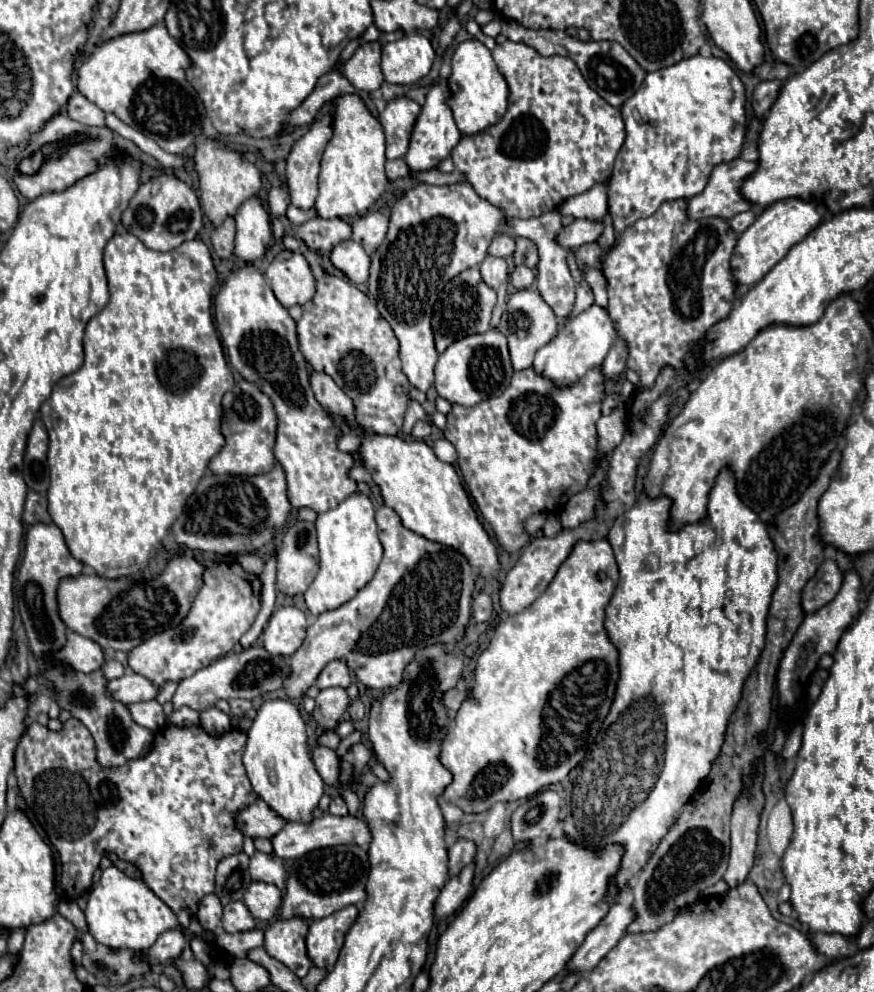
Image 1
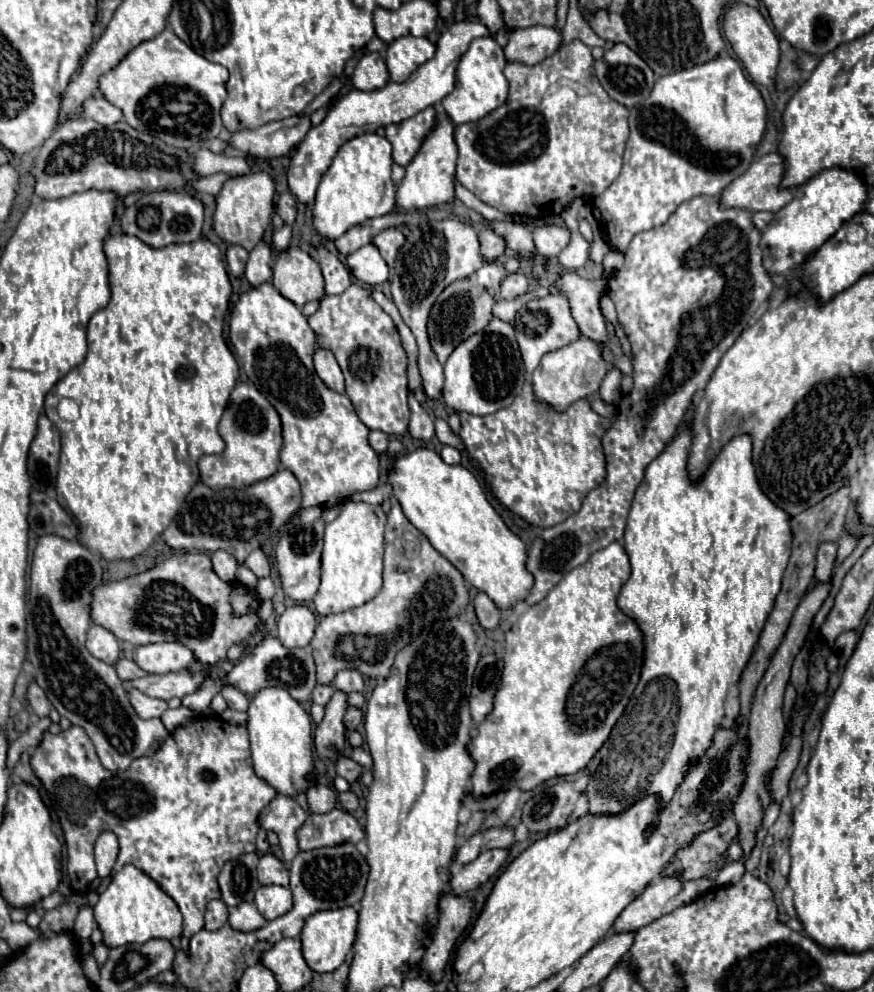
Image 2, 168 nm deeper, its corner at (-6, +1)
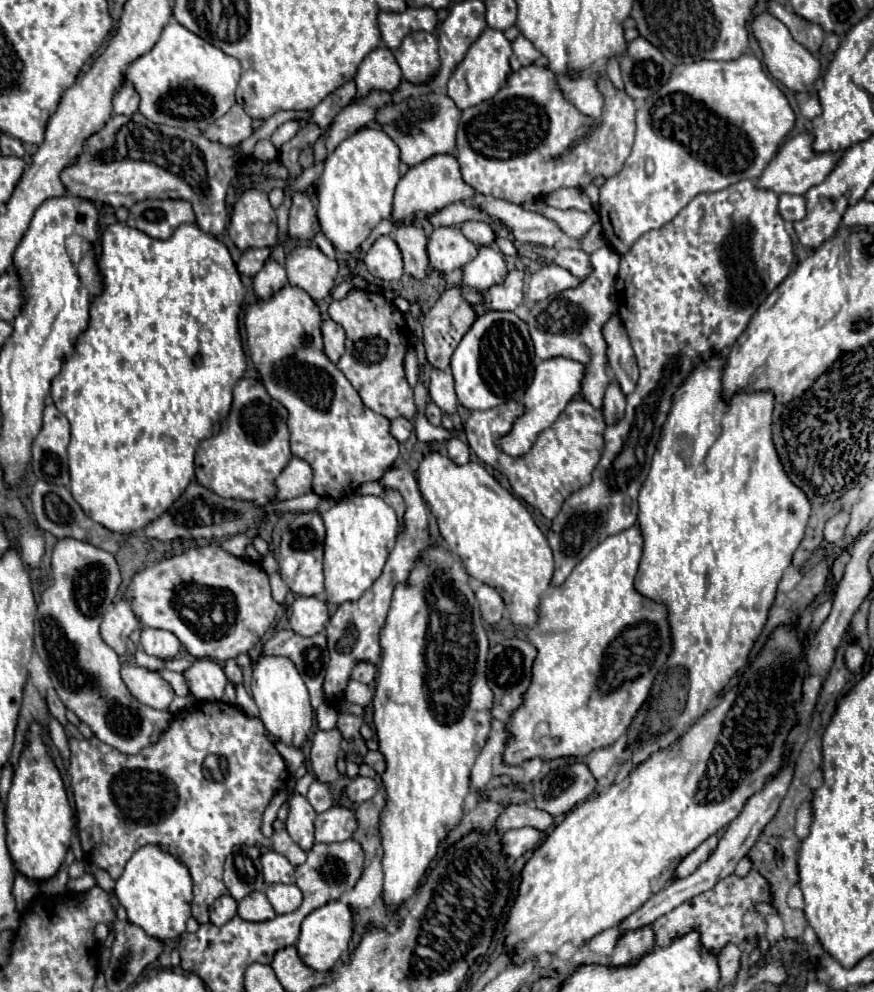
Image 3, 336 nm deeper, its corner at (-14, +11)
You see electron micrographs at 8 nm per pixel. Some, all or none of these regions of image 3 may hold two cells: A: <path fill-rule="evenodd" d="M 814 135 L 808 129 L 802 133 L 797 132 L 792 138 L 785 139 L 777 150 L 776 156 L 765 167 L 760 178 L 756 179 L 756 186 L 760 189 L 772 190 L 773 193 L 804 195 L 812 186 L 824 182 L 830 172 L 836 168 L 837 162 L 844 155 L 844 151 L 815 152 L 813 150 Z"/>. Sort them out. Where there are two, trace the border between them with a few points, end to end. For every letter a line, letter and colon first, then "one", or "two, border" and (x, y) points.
A: one

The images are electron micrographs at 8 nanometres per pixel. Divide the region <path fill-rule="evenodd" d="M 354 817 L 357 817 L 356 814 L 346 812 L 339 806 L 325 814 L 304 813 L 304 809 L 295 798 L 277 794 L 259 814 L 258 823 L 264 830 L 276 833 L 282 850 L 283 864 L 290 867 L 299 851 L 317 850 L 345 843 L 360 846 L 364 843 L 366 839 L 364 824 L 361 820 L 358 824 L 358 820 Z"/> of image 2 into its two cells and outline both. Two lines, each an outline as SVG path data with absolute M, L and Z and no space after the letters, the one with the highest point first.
M277 794L270 804L261 811L258 817L259 826L264 830L275 832L282 850L283 864L291 866L292 860L298 855L297 831L306 821L308 813L295 798Z
M336 807L325 814L310 813L297 831L299 851L317 850L339 844L360 846L366 839L364 824L356 820L356 814Z

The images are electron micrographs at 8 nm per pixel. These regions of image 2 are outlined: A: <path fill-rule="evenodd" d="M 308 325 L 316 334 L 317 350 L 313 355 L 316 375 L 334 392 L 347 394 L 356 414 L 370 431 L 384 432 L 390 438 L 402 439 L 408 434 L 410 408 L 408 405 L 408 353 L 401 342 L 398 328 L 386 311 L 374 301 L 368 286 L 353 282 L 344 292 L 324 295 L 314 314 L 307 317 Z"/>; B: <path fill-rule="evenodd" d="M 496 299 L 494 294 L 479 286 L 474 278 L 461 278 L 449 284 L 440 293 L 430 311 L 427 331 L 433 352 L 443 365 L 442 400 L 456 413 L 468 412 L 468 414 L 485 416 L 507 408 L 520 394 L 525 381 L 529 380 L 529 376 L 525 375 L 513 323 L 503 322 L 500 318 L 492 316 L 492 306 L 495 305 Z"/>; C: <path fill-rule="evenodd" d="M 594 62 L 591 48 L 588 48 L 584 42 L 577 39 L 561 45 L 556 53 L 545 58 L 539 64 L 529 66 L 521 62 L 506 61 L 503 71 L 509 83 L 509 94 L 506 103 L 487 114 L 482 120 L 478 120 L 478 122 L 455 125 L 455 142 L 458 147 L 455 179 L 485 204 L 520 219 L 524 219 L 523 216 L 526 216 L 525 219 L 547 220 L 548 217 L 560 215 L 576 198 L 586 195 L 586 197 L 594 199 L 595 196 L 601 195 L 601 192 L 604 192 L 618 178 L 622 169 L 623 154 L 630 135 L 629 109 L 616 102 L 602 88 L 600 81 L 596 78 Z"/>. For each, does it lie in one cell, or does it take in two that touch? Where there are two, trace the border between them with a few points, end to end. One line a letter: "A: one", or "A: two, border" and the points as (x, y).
A: two, border (317, 347), (325, 348), (337, 361), (344, 379), (345, 392)
B: two, border (492, 316), (482, 329), (464, 339), (449, 354), (443, 365)
C: one

